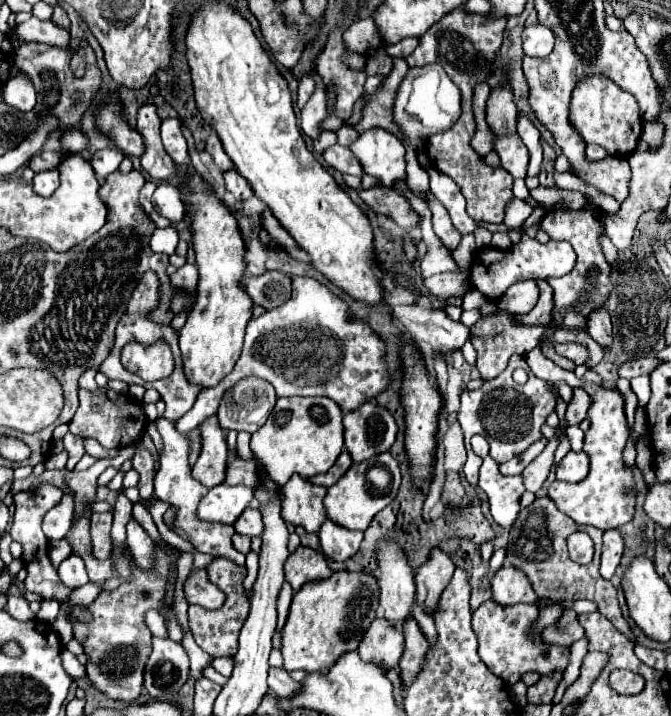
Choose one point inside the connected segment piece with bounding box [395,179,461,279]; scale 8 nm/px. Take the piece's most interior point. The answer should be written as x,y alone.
437,259

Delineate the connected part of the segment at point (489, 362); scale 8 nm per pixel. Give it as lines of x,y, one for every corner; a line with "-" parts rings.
499,311
495,317
489,317
489,319
479,319
479,323
471,329
471,341
477,349
475,367
481,373
481,379
483,381
495,379
507,367
507,361
513,353
527,355
533,347
537,347
537,341
543,333
545,333
543,327
521,327
521,325
517,325
513,321
513,315
509,315
505,311

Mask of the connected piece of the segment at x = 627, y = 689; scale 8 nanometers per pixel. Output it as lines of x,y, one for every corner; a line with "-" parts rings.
613,671
609,681
611,687
621,695
637,695
645,687
645,679
633,671

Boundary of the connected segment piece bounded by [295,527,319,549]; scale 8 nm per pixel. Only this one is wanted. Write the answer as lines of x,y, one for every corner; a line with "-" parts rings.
297,527
295,531
297,531
297,535
301,537
301,545
311,547
311,549
319,549
319,539
317,539
317,533
307,533
303,527

